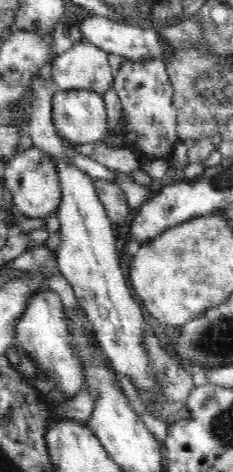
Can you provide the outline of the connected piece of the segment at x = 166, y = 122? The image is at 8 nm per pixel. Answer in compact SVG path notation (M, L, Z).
M123 59L116 73L113 91L122 104L126 118L124 133L106 133L102 144L114 147L132 148L144 154L144 161L168 159L173 153L177 139L177 109L174 107L174 89L169 81L165 62L161 59L146 59L134 63Z

